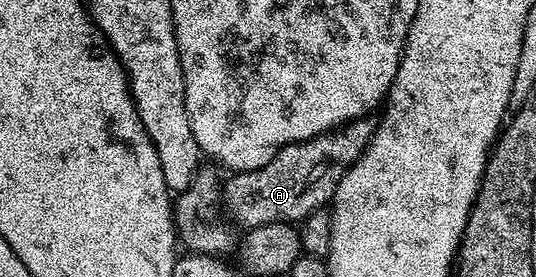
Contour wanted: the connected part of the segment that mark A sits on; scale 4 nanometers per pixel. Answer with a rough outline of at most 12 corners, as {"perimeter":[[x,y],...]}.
{"perimeter":[[374,118],[293,145],[221,187],[243,226],[326,208]]}

